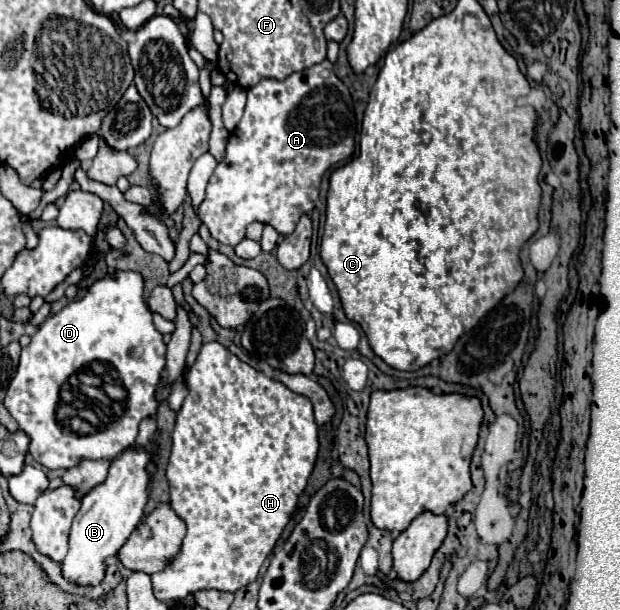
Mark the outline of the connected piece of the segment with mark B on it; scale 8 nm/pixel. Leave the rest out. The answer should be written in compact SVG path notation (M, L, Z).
M154 439L154 449L128 447L112 459L106 479L82 497L82 507L74 517L70 531L70 551L62 561L62 573L66 579L78 585L96 585L102 581L106 559L118 553L144 515L152 491L152 473L146 467L158 465L158 461L158 439Z

